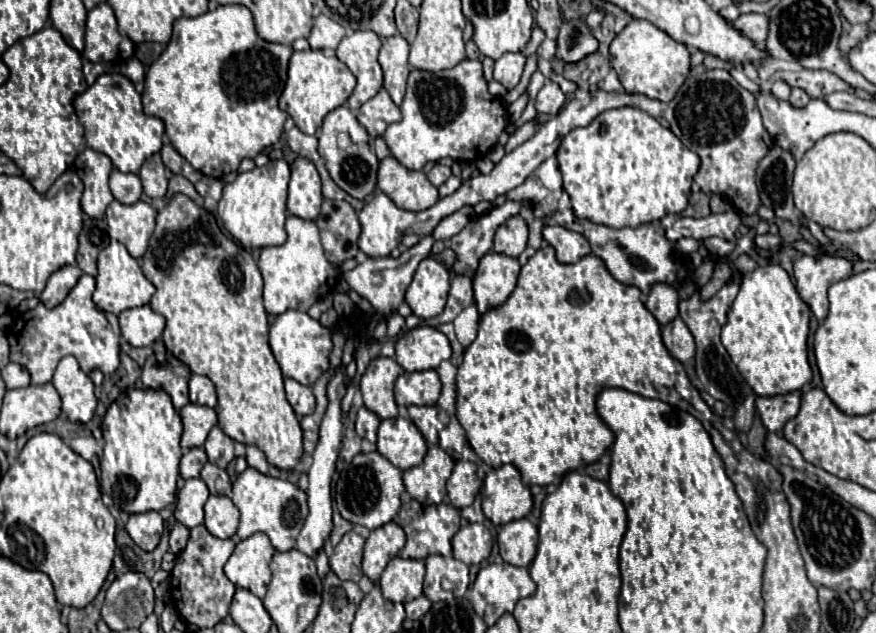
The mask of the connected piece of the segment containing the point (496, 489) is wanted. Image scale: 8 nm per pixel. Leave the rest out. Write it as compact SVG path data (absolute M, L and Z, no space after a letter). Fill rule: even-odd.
M512 465L492 469L484 479L482 511L494 525L528 517L532 509L530 487L522 483L520 471Z

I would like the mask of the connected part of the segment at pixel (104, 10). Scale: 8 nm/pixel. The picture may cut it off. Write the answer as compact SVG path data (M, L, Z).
M98 3L98 7L88 11L86 17L86 37L82 55L92 63L114 61L120 51L120 33L116 25L114 11L108 3Z

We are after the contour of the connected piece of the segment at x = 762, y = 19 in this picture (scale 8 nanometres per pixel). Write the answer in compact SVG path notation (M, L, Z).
M764 13L740 15L736 21L732 21L732 25L748 39L754 39L754 43L762 43L768 37L768 17Z

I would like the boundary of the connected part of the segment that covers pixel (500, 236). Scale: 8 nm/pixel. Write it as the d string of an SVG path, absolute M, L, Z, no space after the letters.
M514 215L496 229L492 249L496 253L518 257L526 249L526 241L528 241L528 225L520 215Z

